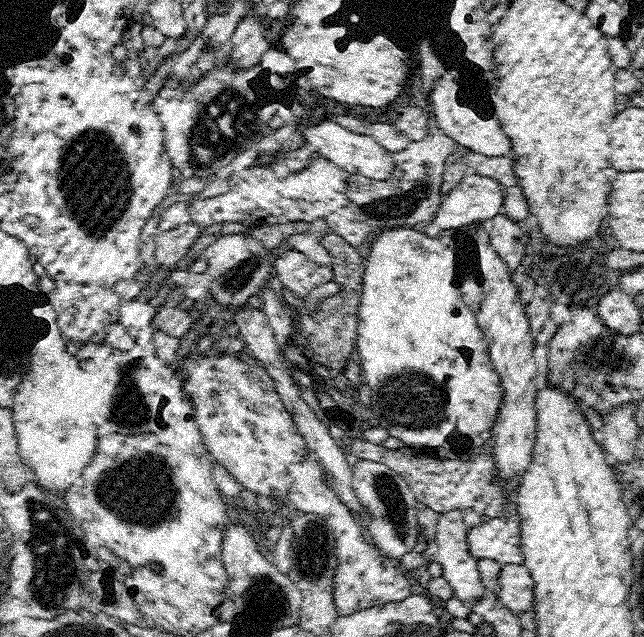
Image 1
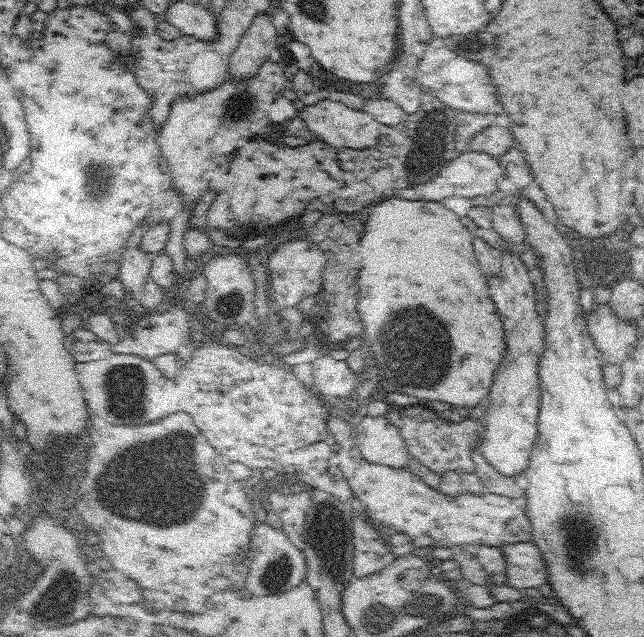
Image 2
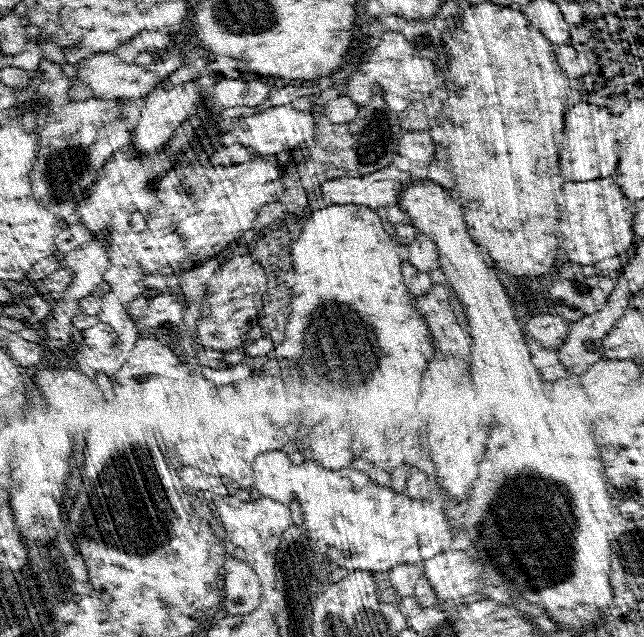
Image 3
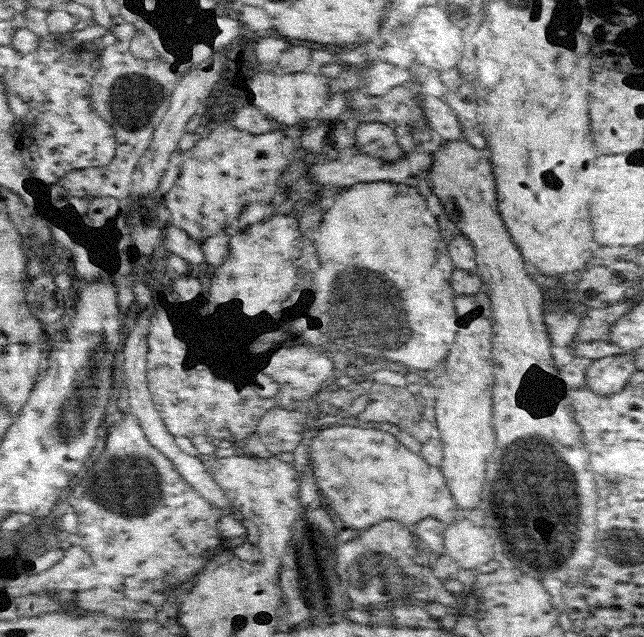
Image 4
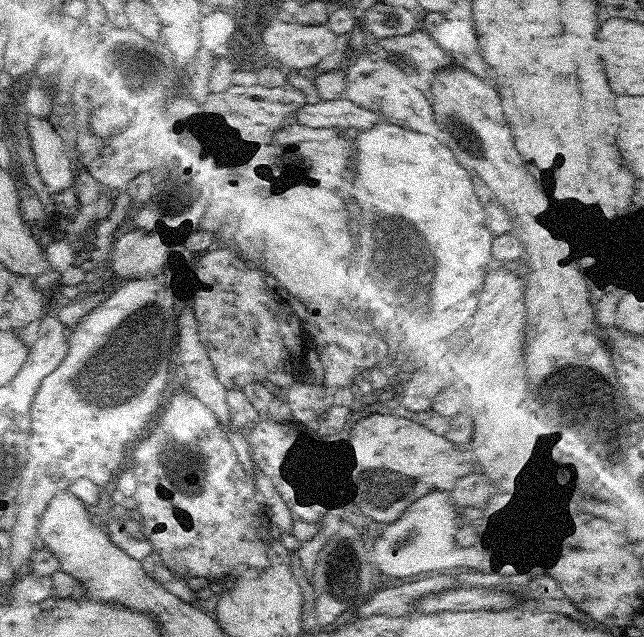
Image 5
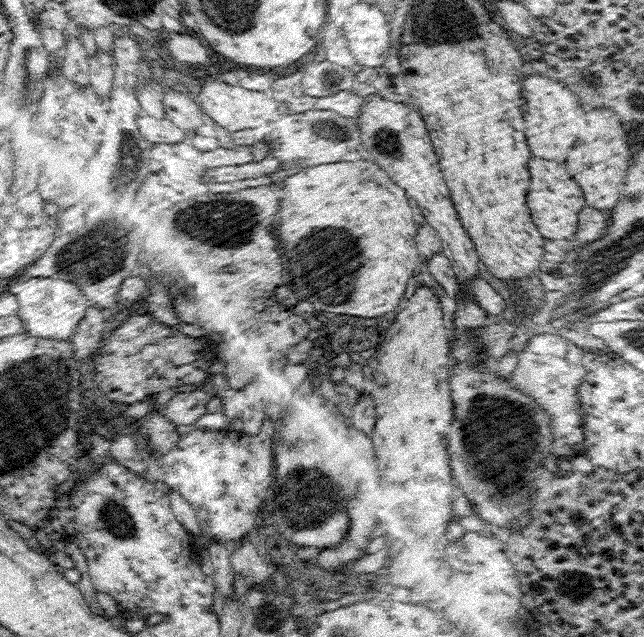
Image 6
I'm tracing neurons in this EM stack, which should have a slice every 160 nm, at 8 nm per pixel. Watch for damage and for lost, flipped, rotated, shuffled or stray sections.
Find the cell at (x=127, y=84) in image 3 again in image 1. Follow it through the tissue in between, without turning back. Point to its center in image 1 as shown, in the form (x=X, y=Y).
(x=166, y=17)

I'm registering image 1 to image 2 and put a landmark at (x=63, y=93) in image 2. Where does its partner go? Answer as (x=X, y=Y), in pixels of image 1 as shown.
(x=53, y=87)

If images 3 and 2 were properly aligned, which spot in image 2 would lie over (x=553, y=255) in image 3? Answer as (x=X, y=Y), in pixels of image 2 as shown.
(x=618, y=217)

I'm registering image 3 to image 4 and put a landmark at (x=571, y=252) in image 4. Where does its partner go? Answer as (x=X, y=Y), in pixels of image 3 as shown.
(x=527, y=262)

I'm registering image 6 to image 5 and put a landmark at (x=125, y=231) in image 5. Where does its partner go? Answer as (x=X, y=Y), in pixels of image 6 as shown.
(x=60, y=267)

